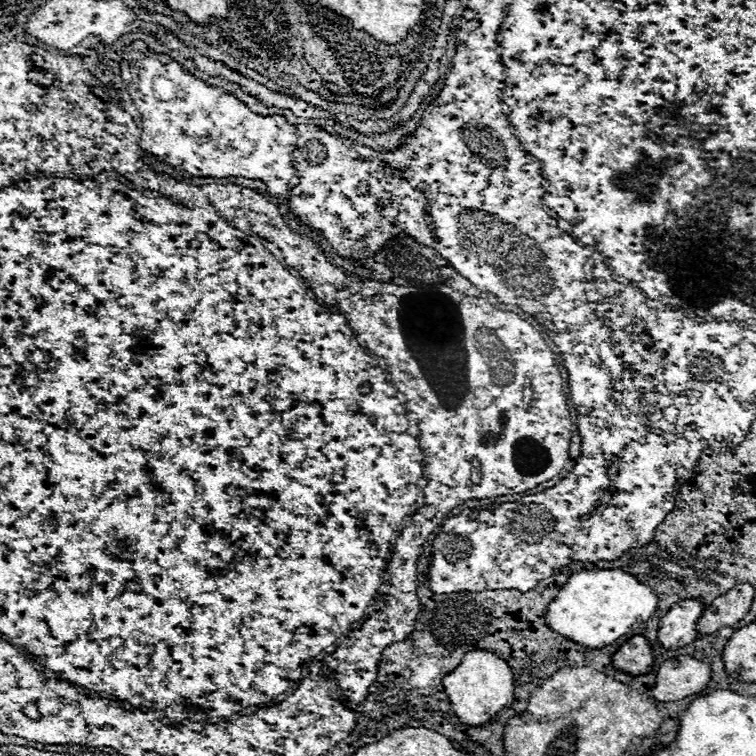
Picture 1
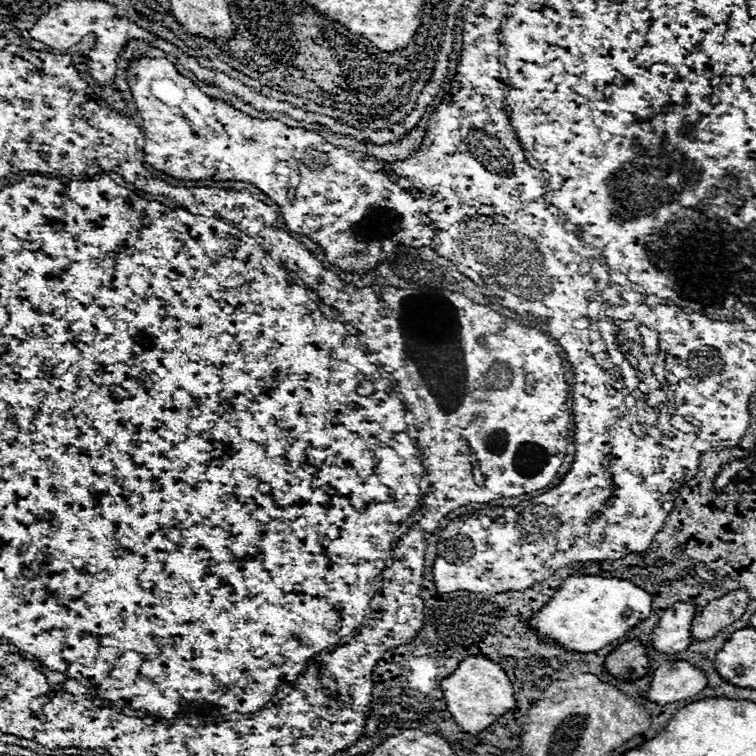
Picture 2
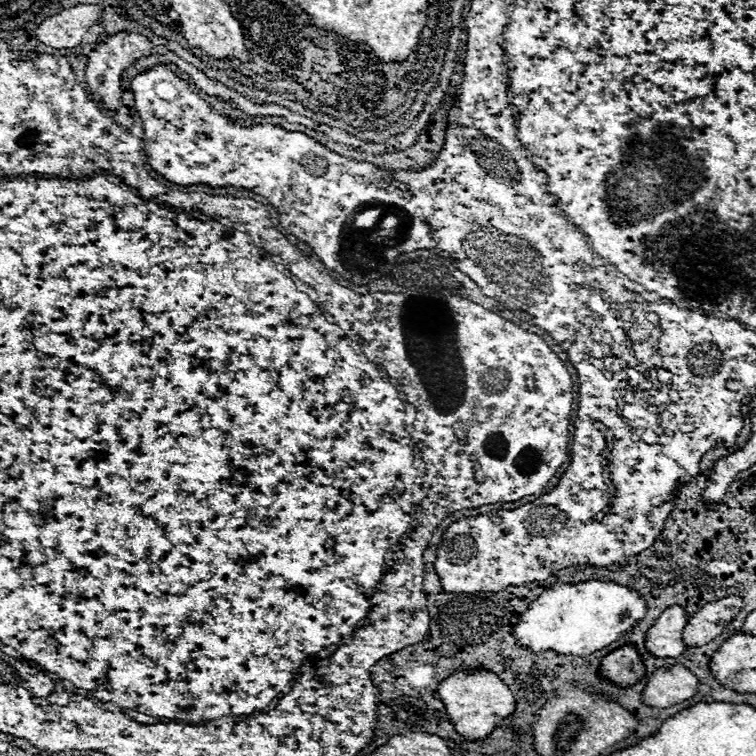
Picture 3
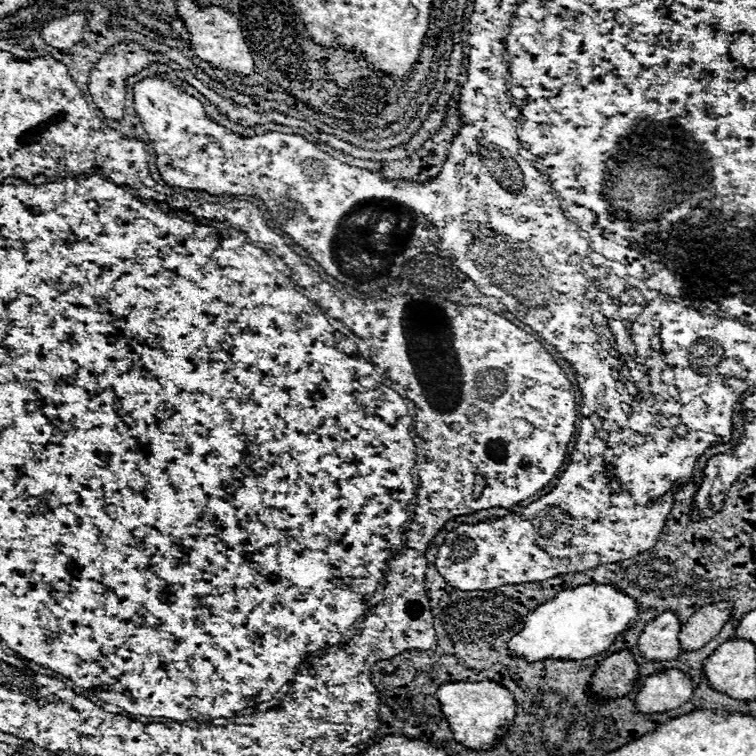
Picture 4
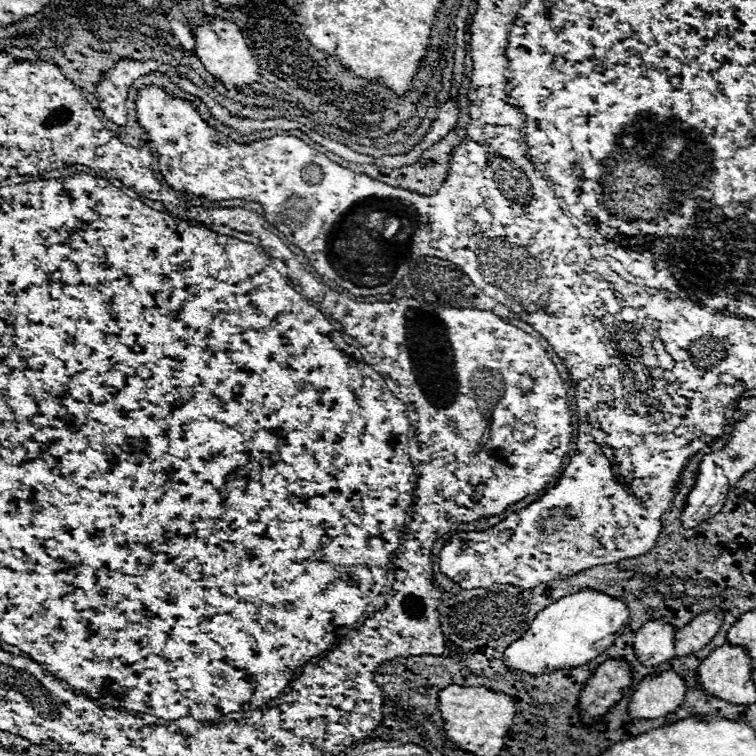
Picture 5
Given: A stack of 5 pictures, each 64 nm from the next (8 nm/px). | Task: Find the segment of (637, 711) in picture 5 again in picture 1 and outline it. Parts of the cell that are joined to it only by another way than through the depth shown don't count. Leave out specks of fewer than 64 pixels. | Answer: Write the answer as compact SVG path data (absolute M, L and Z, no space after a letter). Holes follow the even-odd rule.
M676 656L660 664L656 672L656 684L652 688L652 698L670 702L698 694L706 688L710 676L712 670L706 662L692 656Z

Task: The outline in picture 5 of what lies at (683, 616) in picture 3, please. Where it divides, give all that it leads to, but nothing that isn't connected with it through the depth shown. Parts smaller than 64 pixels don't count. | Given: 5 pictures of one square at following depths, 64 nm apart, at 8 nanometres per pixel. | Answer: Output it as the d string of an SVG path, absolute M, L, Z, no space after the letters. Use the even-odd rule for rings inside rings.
M666 620L646 622L634 638L634 654L644 666L658 666L676 658L676 628Z

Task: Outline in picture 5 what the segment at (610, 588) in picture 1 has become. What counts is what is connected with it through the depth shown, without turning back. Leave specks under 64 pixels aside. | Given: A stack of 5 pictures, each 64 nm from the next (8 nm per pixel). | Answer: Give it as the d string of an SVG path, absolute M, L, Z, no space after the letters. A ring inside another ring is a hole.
M584 588L570 596L562 596L554 604L540 610L522 638L506 648L504 662L510 668L528 674L538 674L554 668L576 668L602 654L628 622L630 610L624 600L608 596L600 590Z

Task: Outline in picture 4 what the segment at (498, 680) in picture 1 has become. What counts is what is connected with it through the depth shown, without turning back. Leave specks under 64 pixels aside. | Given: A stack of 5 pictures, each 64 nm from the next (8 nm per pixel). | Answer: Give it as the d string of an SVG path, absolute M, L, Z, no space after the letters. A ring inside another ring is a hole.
M482 680L482 682L446 682L436 692L444 718L448 720L454 738L468 748L492 748L496 738L504 734L504 728L512 724L516 716L516 702L502 684L494 680Z

